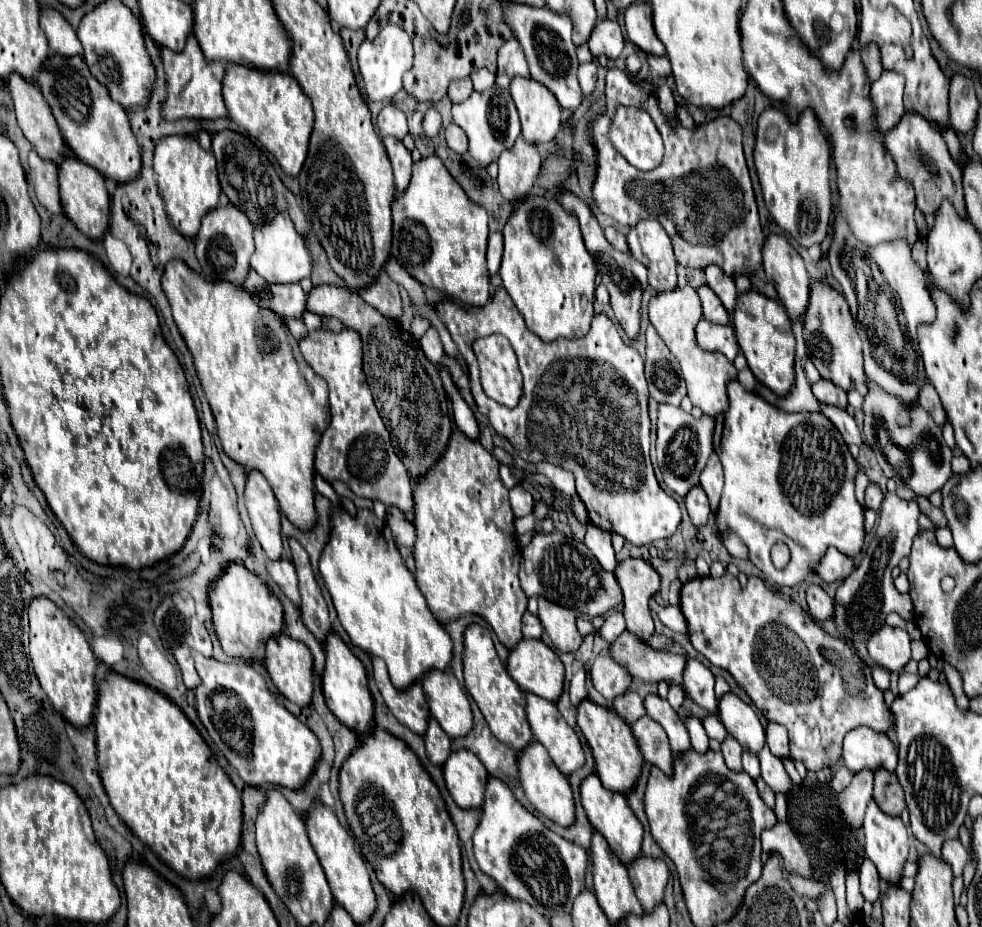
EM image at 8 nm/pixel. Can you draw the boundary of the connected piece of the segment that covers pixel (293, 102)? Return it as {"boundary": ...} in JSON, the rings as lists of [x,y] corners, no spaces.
{"boundary":[[[229,63],[223,79],[223,97],[229,117],[277,159],[285,175],[295,177],[307,157],[313,131],[311,101],[295,77],[283,73],[277,75],[275,71],[251,71],[249,67]]]}

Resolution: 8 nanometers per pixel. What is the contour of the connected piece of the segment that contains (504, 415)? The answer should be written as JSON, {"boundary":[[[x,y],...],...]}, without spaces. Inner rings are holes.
{"boundary":[[[503,287],[481,309],[467,311],[445,301],[435,311],[467,363],[469,385],[479,411],[487,415],[491,427],[515,447],[521,459],[531,463],[547,459],[569,469],[575,475],[577,495],[587,507],[593,525],[603,531],[617,531],[633,545],[649,545],[677,531],[681,509],[659,487],[649,459],[649,391],[643,359],[637,349],[621,339],[607,315],[597,313],[589,333],[581,339],[545,343],[525,327],[521,313]],[[491,333],[505,335],[519,357],[523,397],[515,409],[489,399],[479,383],[471,343]]]}

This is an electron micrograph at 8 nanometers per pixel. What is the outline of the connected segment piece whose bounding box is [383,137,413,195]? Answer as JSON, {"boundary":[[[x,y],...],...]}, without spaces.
{"boundary":[[[383,137],[383,143],[387,147],[387,155],[389,155],[389,161],[393,165],[393,175],[395,175],[395,187],[397,187],[397,193],[401,195],[409,181],[411,181],[411,167],[413,167],[413,161],[411,161],[411,153],[405,149],[405,145],[395,139],[395,137]]]}

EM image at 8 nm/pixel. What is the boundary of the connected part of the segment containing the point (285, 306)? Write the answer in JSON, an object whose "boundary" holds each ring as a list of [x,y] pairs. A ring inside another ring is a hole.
{"boundary":[[[253,269],[249,271],[243,289],[253,297],[253,301],[263,307],[275,311],[279,317],[295,317],[301,319],[305,313],[307,295],[303,293],[299,283],[273,285],[259,277]]]}

